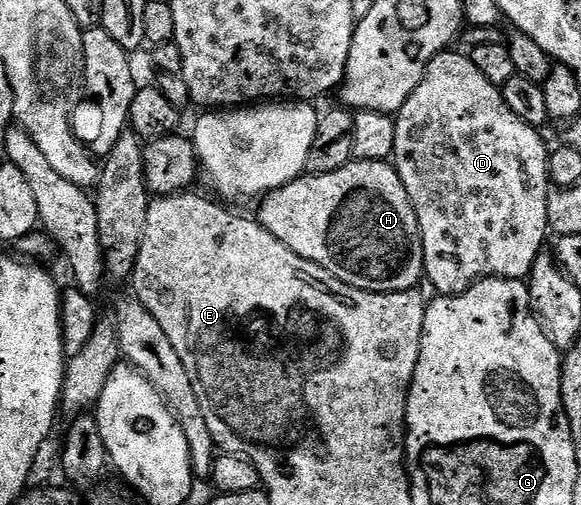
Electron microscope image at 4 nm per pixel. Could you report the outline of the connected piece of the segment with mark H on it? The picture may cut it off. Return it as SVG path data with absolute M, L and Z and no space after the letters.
M354 160L335 172L310 174L288 182L283 188L273 190L260 199L261 226L275 240L287 244L303 260L319 264L331 276L343 284L354 286L367 292L390 294L418 289L425 278L425 253L419 232L419 220L399 180L399 172L388 161L362 162Z

